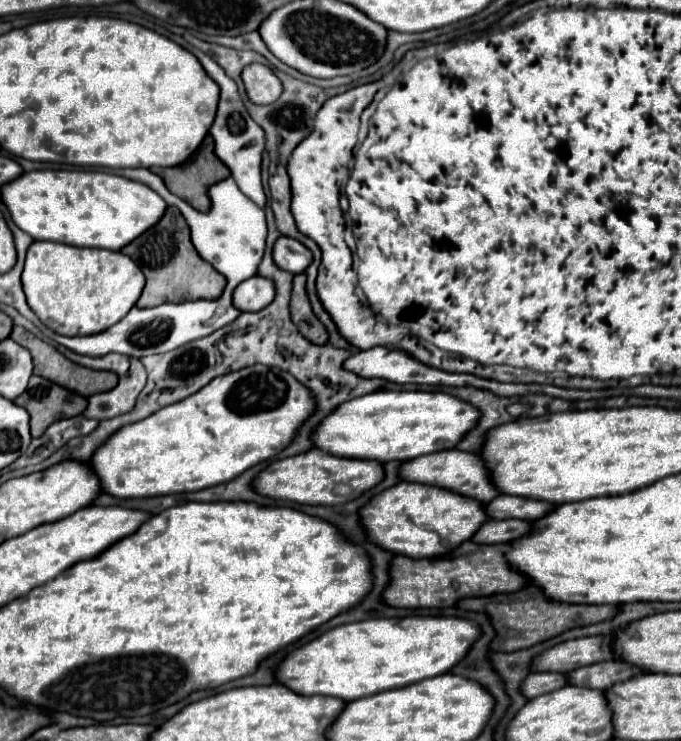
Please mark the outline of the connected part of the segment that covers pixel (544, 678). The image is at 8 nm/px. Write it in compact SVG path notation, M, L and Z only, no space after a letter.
M535 672L535 674L527 676L527 680L521 686L521 692L527 698L537 698L545 692L553 692L553 690L563 688L567 684L569 684L567 674L561 674L561 672Z

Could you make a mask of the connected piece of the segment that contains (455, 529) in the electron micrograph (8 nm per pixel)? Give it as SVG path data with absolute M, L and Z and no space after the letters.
M403 480L373 496L361 510L361 520L371 540L381 548L411 558L433 558L457 548L469 540L481 524L489 522L489 518L481 512L481 504L483 502L475 498L455 494L447 488Z

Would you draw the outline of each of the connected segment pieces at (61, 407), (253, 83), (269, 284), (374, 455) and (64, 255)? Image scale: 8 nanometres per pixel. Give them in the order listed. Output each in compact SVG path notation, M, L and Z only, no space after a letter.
M39 376L31 378L29 388L15 402L29 412L33 438L41 436L55 420L79 416L87 408L85 396L69 392Z
M249 64L241 74L247 94L255 104L273 104L283 92L281 80L265 64Z
M253 276L235 288L233 304L241 312L257 312L269 306L269 302L273 302L273 296L275 296L273 280L263 276Z
M381 390L353 398L327 416L313 432L317 448L345 458L377 462L413 460L439 450L455 448L477 424L477 408L445 392Z
M33 242L27 250L25 270L23 270L23 290L31 310L37 318L51 330L63 336L87 336L99 334L101 330L117 324L135 306L145 286L145 276L141 268L129 260L123 252L99 250L99 248L77 248L59 242Z

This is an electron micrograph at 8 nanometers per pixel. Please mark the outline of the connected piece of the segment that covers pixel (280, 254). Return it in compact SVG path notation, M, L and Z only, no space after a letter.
M281 236L273 248L273 260L281 270L287 270L291 274L301 274L313 262L313 254L297 240Z

